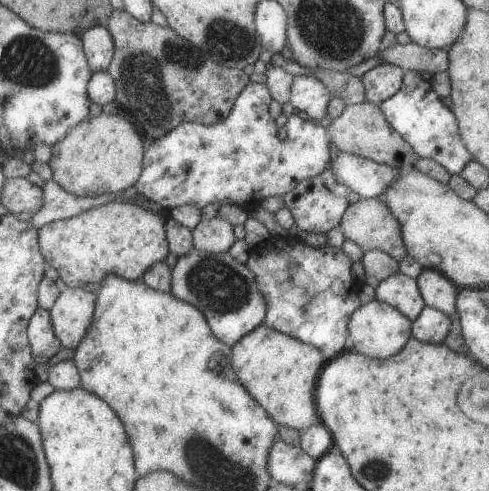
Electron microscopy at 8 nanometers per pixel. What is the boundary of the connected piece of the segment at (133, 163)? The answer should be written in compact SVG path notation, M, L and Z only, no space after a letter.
M102 113L100 116L86 117L78 126L71 128L66 138L56 142L52 146L52 158L50 159L50 173L66 192L79 197L87 197L132 190L138 182L143 171L144 142L142 136L136 132L136 128L123 116Z

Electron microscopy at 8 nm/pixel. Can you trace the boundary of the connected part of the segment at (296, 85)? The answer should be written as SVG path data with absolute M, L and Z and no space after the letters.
M294 75L291 84L291 103L295 112L304 112L312 120L322 120L327 116L331 99L328 87L316 77Z

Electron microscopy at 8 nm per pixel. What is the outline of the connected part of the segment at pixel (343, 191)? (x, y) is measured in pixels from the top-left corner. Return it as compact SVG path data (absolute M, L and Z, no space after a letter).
M330 168L322 171L318 176L299 182L290 192L287 192L281 200L294 217L294 224L304 233L326 234L335 226L339 226L342 215L350 204L348 195L351 190L338 182L336 175Z

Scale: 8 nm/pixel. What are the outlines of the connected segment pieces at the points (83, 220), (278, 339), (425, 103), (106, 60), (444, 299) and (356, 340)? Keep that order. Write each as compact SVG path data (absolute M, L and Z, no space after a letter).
M109 203L73 216L45 224L39 228L39 245L48 266L53 266L59 277L70 288L87 290L98 296L107 275L116 275L129 281L140 281L153 264L165 262L169 252L165 224L166 216L132 203Z
M262 324L234 343L231 363L242 386L263 406L277 425L286 425L302 432L319 423L315 390L320 371L326 363L320 349Z
M410 72L404 78L402 88L380 104L383 115L394 130L410 144L420 158L434 159L450 172L451 175L461 173L473 156L466 148L461 137L458 119L452 109L448 109L438 94L426 92L426 81L420 72Z
M107 27L89 28L80 37L92 72L107 71L115 53L114 41Z
M424 269L416 279L426 307L442 311L449 317L456 314L459 287L445 274L434 269Z
M377 298L360 305L352 314L349 323L349 348L373 359L387 359L398 354L411 337L412 321L399 310Z

